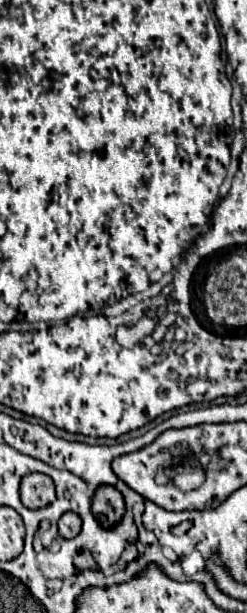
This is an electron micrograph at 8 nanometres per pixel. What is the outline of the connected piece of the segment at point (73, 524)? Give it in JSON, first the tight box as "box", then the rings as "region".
{"box":[58,512,82,538],"region":[[[66,512],[58,520],[58,534],[62,538],[76,538],[80,534],[80,526],[82,526],[80,516],[74,514],[74,512]]]}

